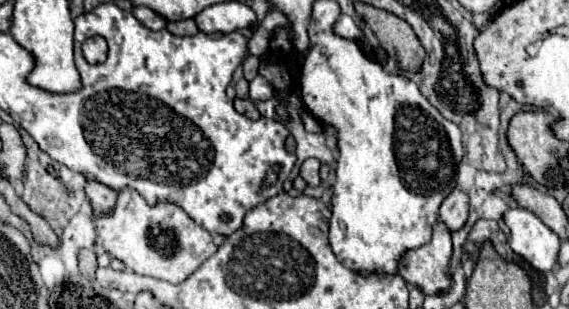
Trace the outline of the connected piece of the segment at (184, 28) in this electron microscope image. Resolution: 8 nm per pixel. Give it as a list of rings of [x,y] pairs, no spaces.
[[[189,18],[189,20],[179,20],[179,22],[169,22],[169,24],[167,24],[167,30],[169,30],[171,34],[177,34],[177,36],[193,36],[193,34],[199,32],[193,18]]]

